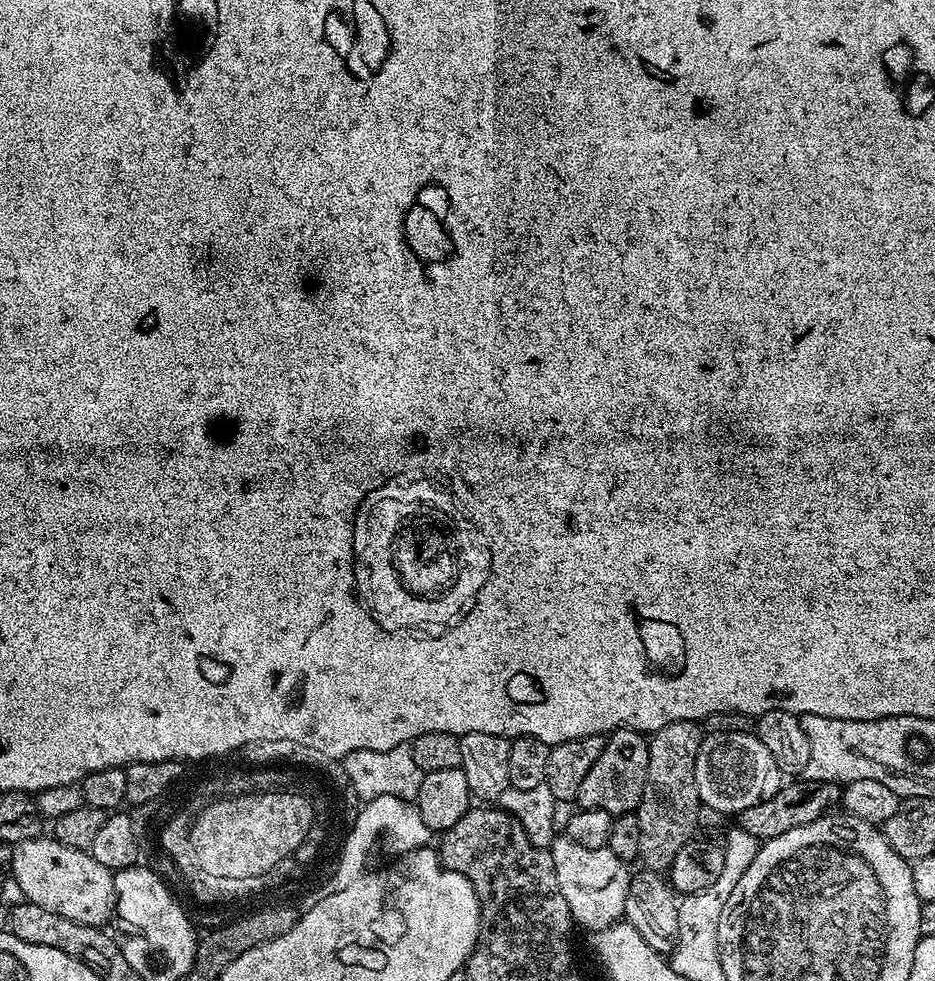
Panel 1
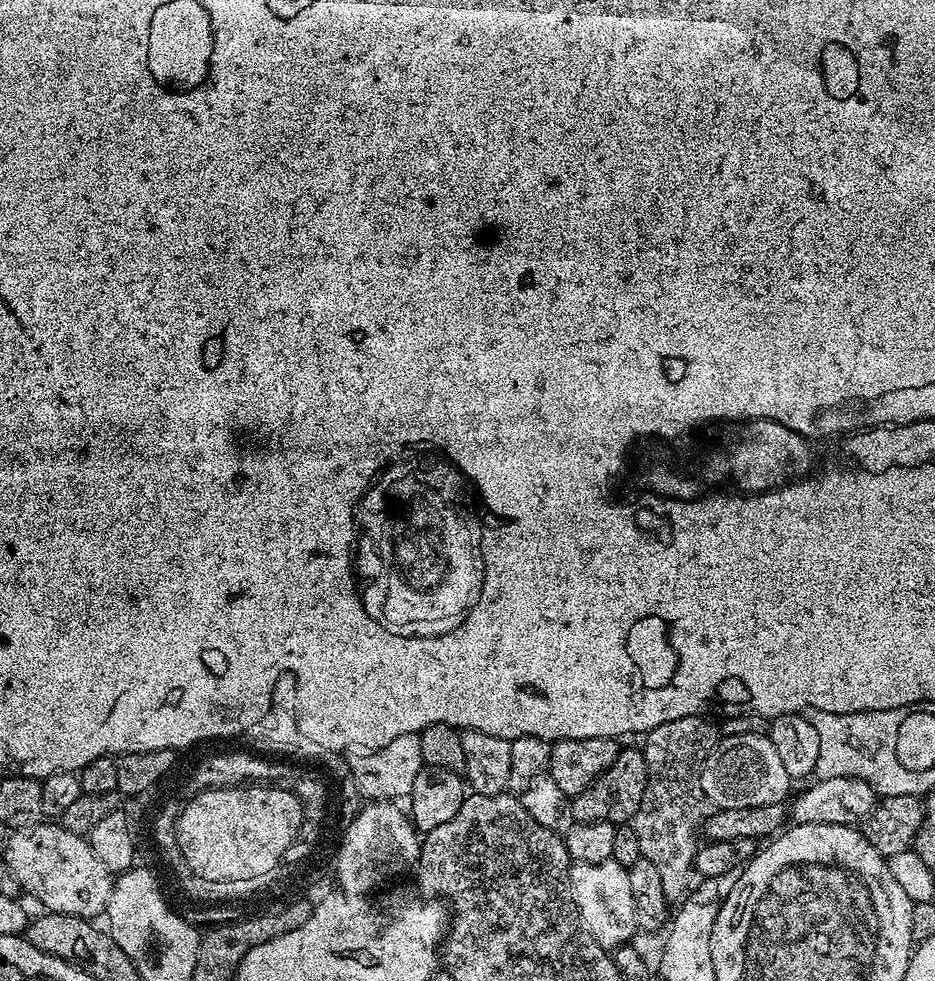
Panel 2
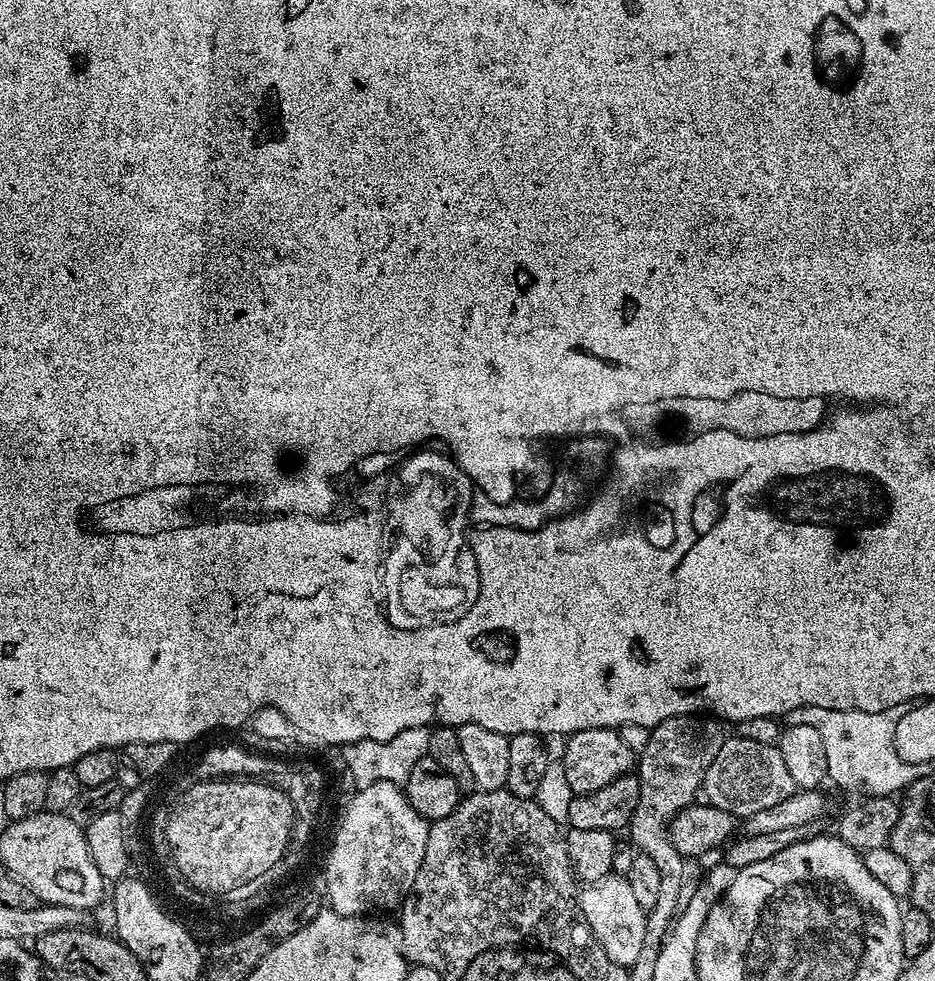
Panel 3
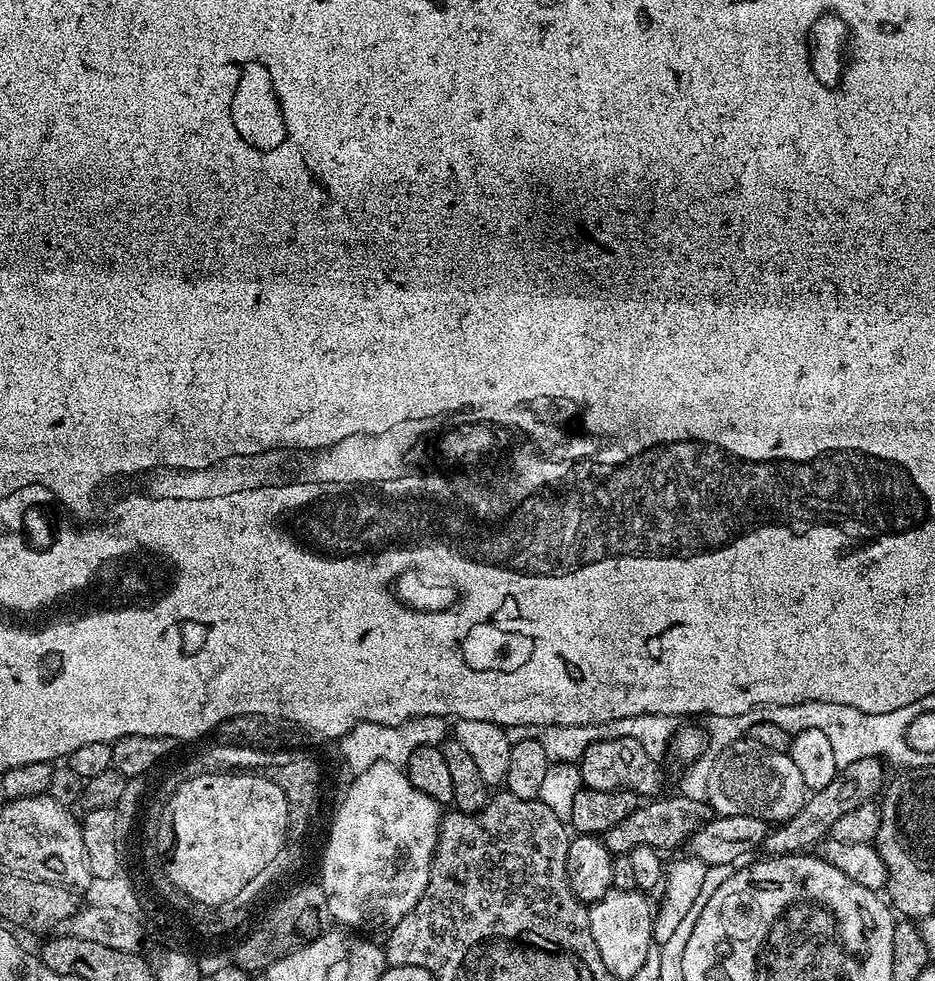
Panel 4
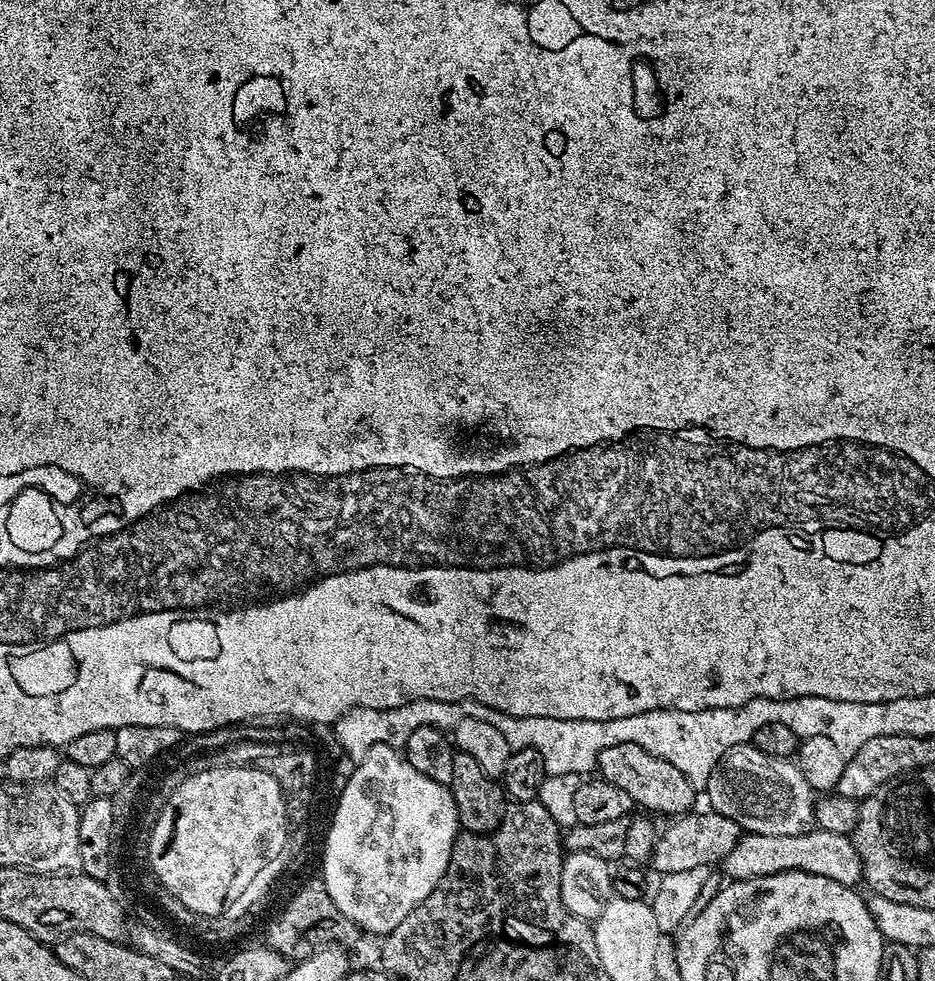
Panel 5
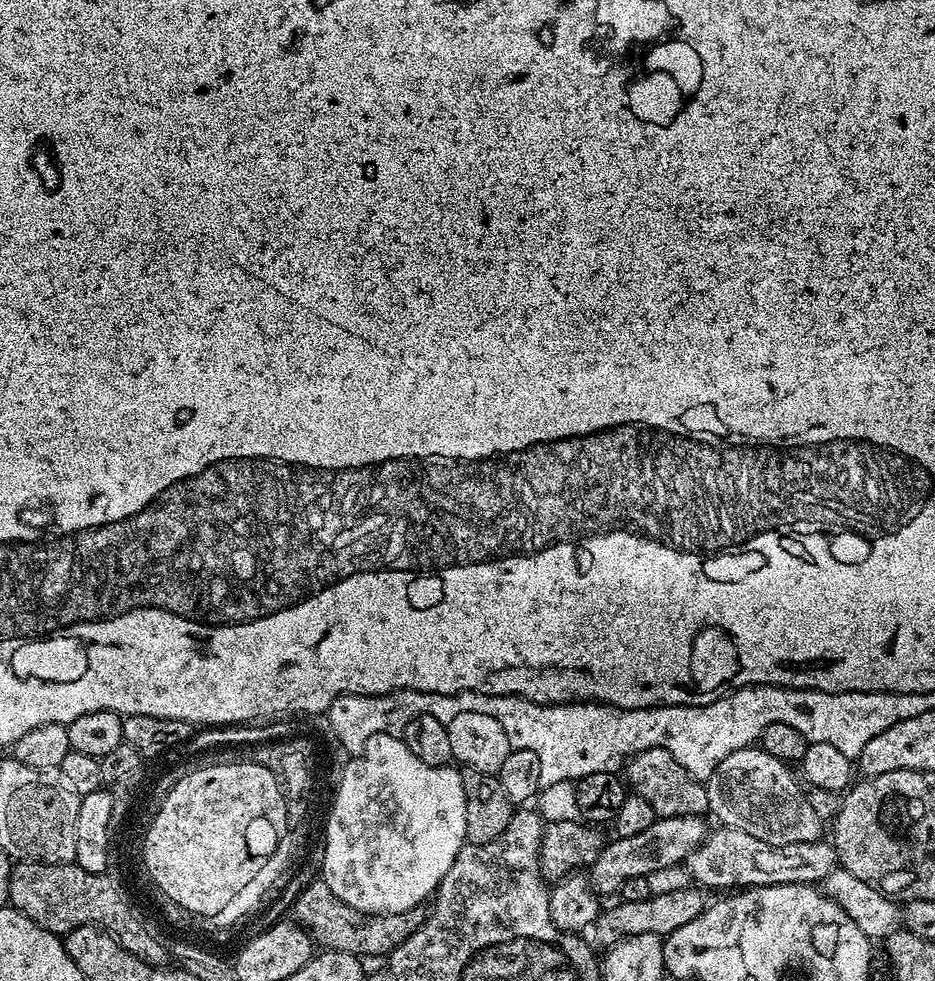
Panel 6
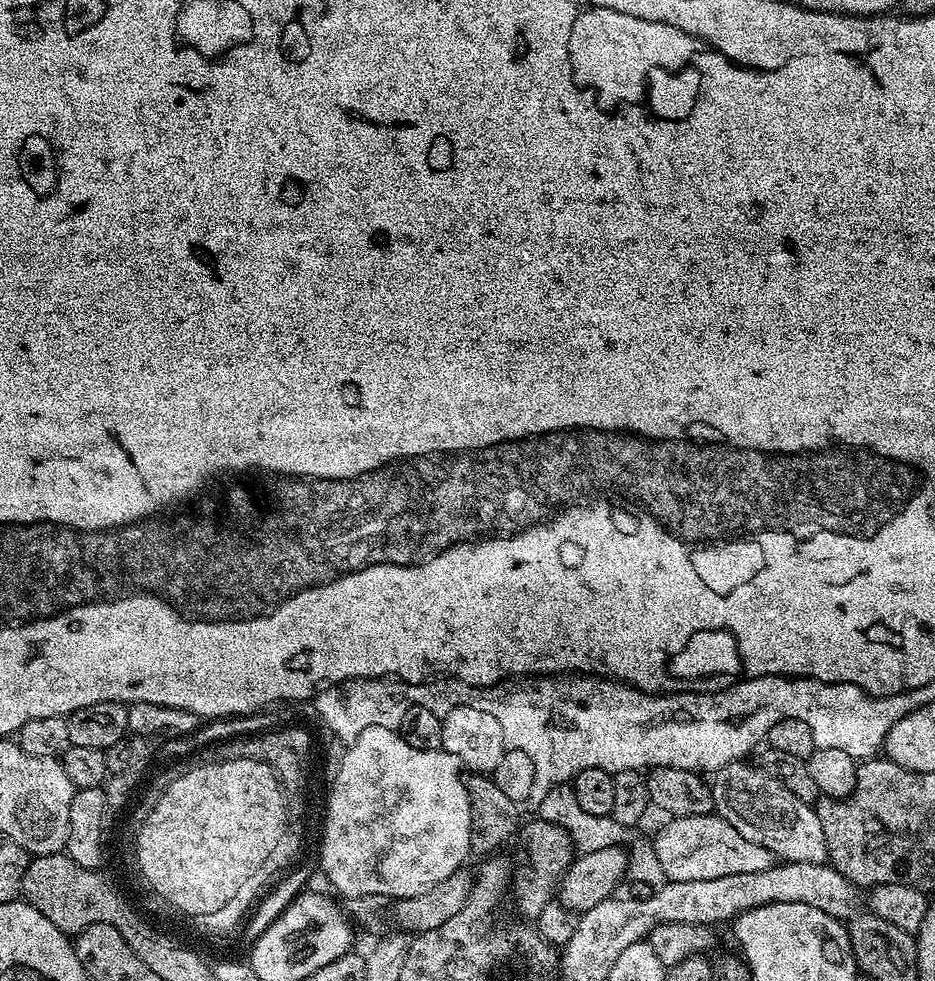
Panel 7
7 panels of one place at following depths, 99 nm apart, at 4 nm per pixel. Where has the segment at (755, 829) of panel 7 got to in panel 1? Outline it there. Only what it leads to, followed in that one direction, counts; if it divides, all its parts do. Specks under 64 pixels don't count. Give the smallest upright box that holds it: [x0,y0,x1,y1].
[694,732,782,814]

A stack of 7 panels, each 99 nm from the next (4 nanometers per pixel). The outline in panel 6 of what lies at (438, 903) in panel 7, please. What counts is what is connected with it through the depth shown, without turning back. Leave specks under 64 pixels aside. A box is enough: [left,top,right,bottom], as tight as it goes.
[290,878,426,958]

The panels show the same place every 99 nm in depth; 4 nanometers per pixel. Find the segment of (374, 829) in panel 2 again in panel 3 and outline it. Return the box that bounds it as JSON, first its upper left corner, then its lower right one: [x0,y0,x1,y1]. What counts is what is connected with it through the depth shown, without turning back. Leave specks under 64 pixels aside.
[322,782,429,916]

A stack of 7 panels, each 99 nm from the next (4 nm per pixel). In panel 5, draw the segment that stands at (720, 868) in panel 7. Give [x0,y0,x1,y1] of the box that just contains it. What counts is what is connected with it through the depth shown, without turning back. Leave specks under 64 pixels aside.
[722,827,864,886]

